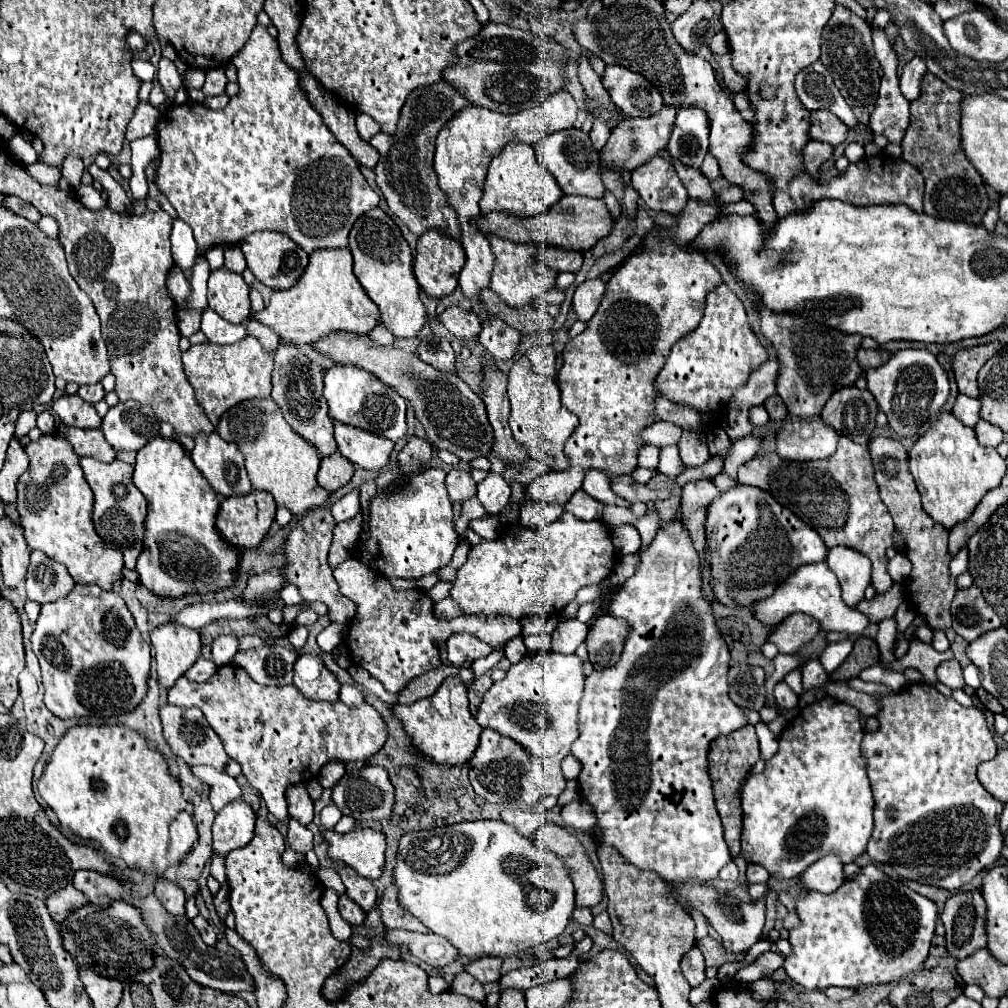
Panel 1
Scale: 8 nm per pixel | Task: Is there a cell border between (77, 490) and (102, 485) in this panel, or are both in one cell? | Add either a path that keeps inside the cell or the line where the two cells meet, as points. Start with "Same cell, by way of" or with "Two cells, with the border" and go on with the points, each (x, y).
Two cells, with the border (80, 458), (81, 469), (94, 495), (92, 518), (96, 532), (105, 542), (105, 545), (112, 546), (112, 548), (117, 548), (121, 551), (124, 562)

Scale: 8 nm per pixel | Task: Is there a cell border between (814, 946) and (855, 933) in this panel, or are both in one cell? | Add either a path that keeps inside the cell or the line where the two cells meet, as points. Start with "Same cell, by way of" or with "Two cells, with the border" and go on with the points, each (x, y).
Same cell, by way of (837, 942)

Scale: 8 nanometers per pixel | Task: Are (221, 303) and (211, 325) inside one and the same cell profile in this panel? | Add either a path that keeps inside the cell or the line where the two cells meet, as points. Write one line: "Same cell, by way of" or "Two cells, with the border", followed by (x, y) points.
Two cells, with the border (208, 308), (211, 308), (217, 315), (226, 319), (229, 323), (244, 323)

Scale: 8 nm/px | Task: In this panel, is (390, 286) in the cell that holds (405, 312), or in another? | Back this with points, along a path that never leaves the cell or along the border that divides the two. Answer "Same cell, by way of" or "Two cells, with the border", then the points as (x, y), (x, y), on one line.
Same cell, by way of (398, 298)

